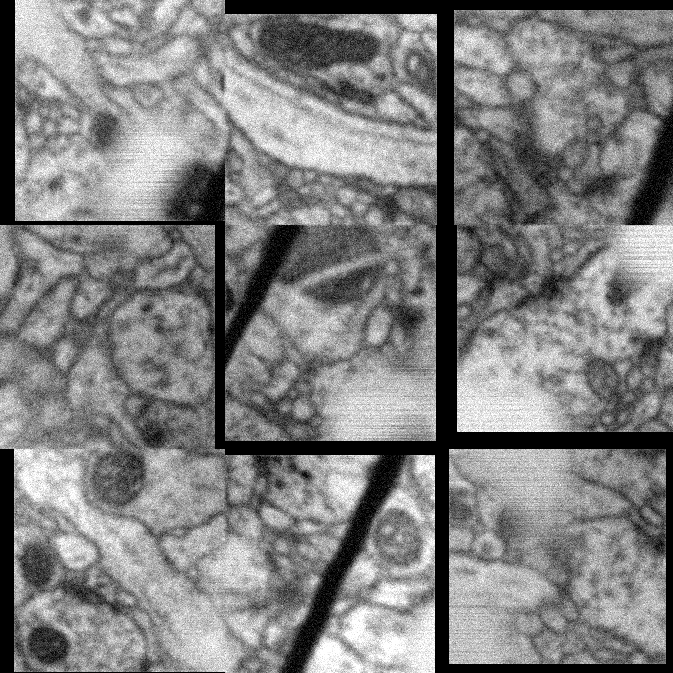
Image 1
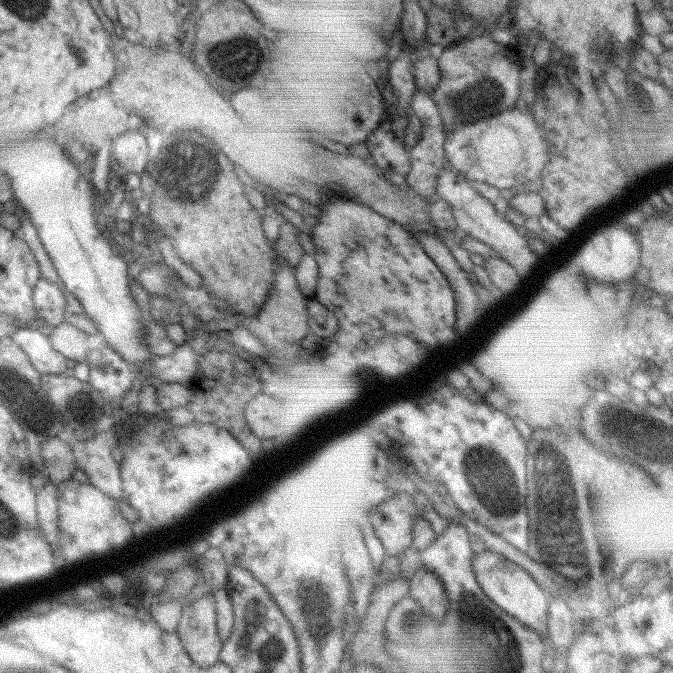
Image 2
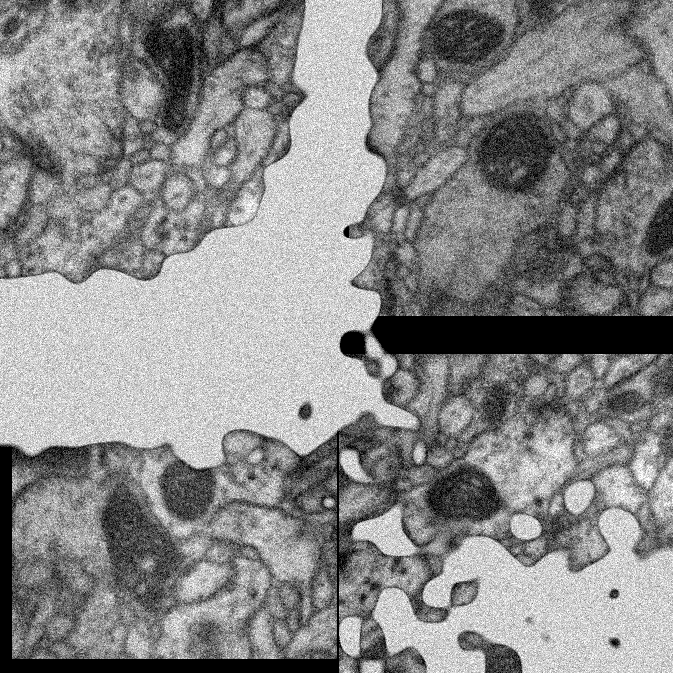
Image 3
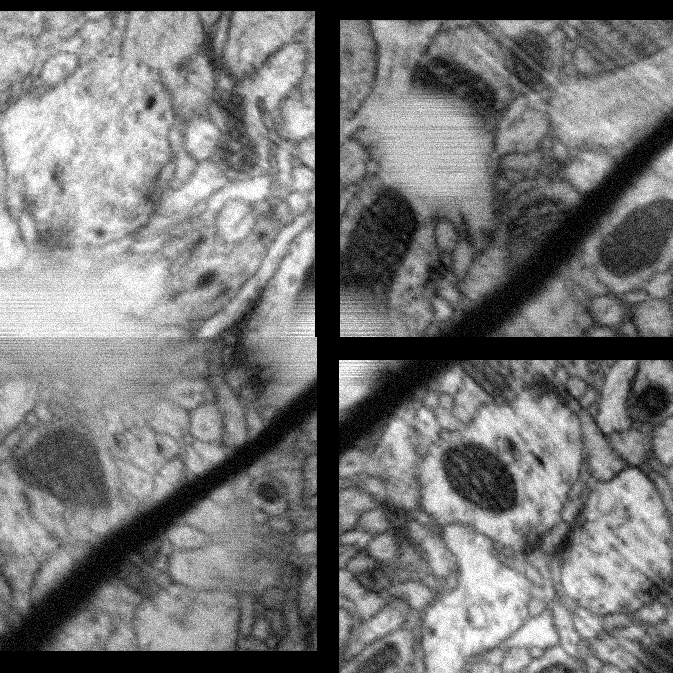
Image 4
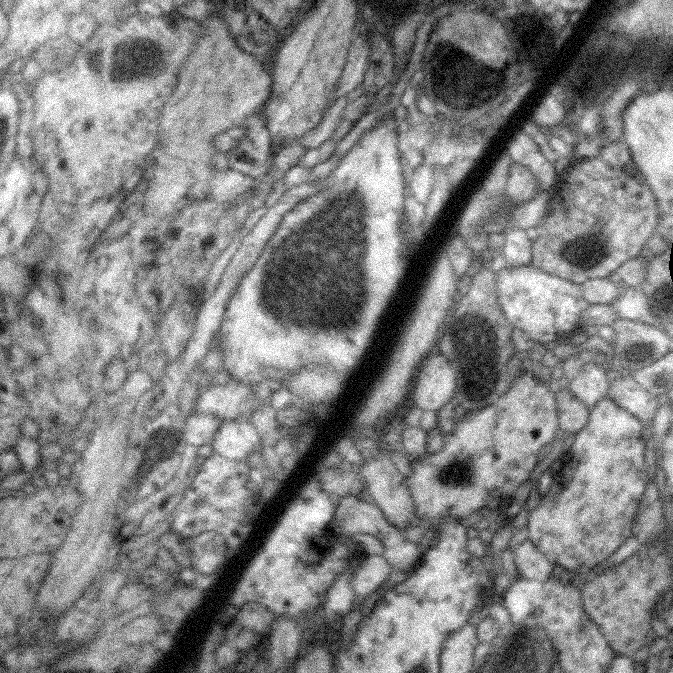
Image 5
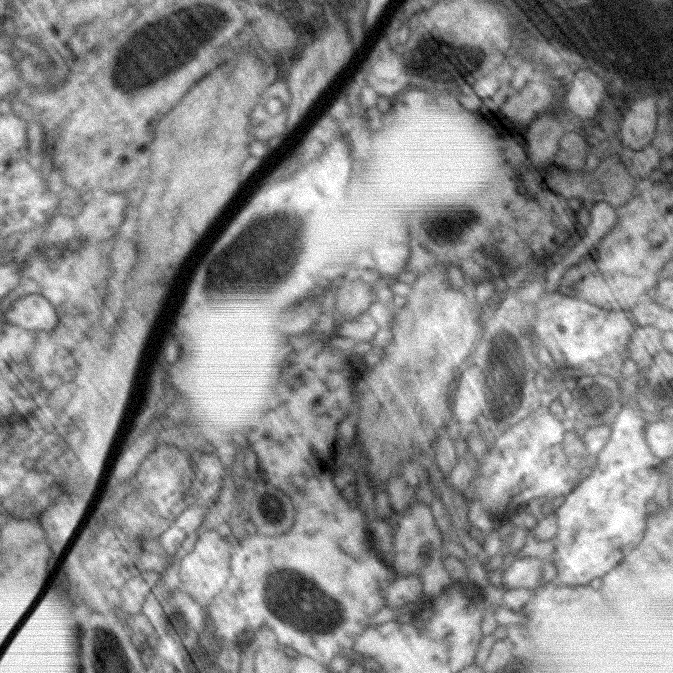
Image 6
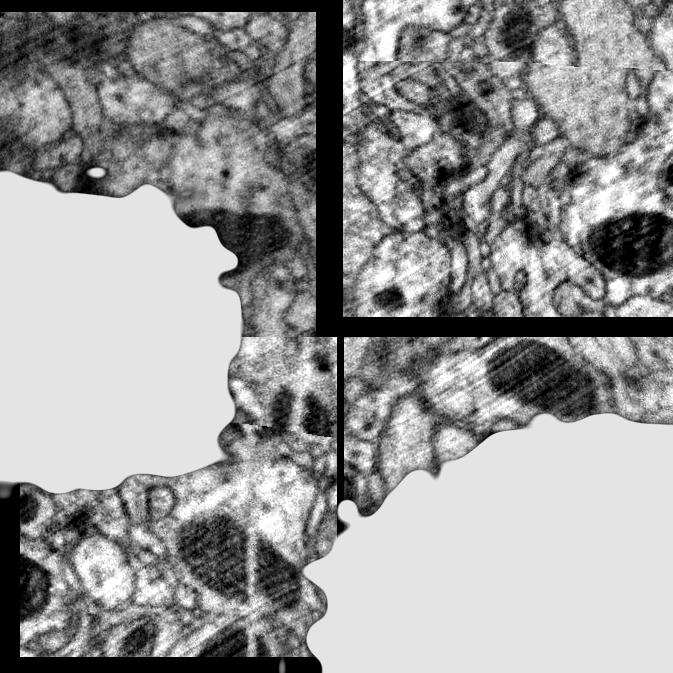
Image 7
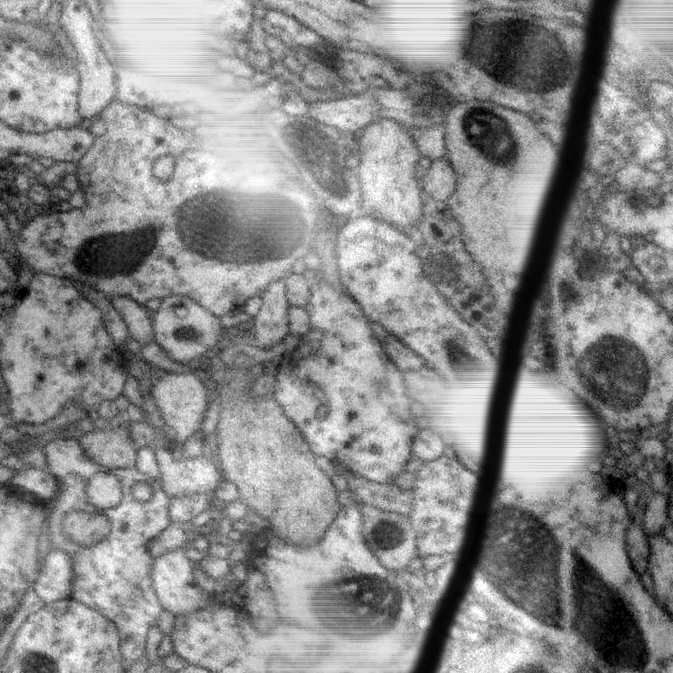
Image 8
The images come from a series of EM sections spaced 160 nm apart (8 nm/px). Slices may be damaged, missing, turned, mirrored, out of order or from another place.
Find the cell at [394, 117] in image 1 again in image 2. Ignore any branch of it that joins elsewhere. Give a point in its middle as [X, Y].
[49, 301]

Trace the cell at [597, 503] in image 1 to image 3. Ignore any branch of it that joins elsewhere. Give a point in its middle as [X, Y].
[599, 439]

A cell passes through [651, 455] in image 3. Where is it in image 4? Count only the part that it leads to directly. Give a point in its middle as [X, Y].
[666, 439]

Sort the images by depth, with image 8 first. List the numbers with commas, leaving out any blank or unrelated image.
8, 7, 6, 5, 4, 3, 2, 1

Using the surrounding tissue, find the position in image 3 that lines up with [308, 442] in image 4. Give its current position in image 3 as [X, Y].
[346, 491]

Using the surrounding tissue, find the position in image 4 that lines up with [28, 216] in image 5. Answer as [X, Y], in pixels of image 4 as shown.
[26, 254]

